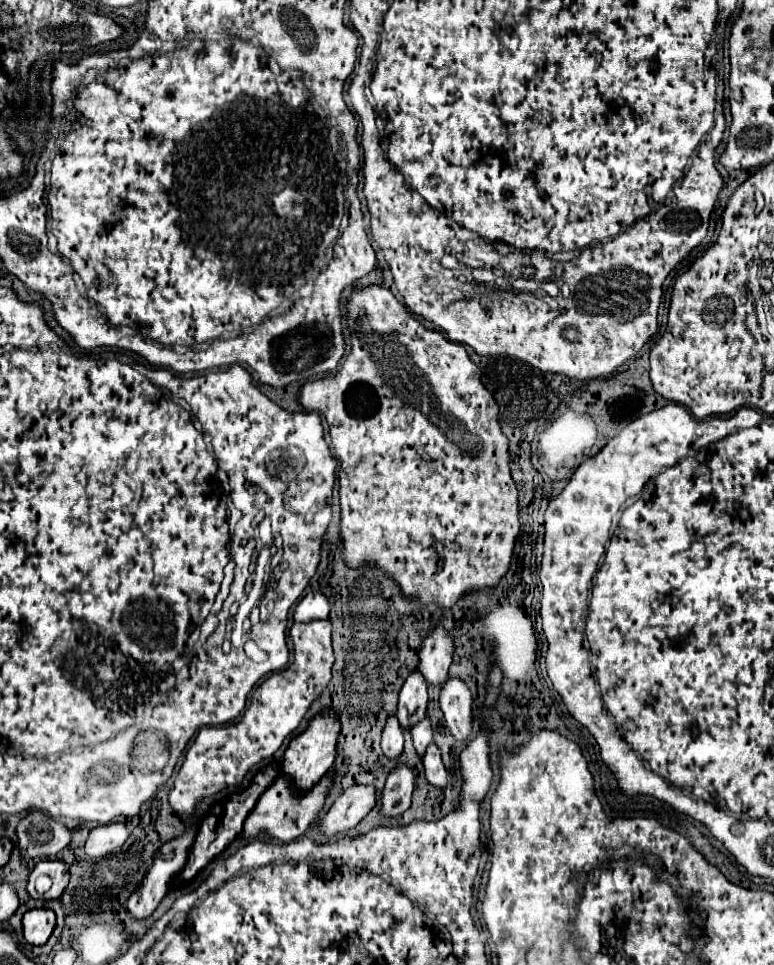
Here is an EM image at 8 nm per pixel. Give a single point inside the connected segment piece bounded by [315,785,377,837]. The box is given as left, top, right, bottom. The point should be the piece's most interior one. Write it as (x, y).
(353, 804)

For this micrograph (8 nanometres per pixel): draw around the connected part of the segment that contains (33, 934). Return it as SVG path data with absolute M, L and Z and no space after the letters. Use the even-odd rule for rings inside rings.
M31 909L23 915L23 935L31 945L47 943L53 927L55 913L51 909Z

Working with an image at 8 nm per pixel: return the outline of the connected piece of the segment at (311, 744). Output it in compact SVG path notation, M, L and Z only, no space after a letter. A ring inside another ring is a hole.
M323 709L309 721L309 727L301 735L291 739L291 743L285 751L285 759L281 763L281 771L293 777L297 789L301 789L301 791L311 789L323 777L323 773L333 765L333 761L337 757L335 745L337 745L339 733L341 733L341 721L339 721L337 711Z

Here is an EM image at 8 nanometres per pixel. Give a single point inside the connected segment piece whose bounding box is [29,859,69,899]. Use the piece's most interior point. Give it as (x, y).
(56, 869)

